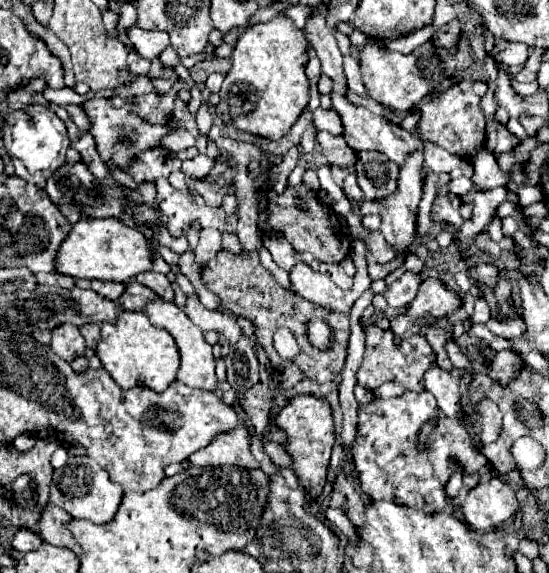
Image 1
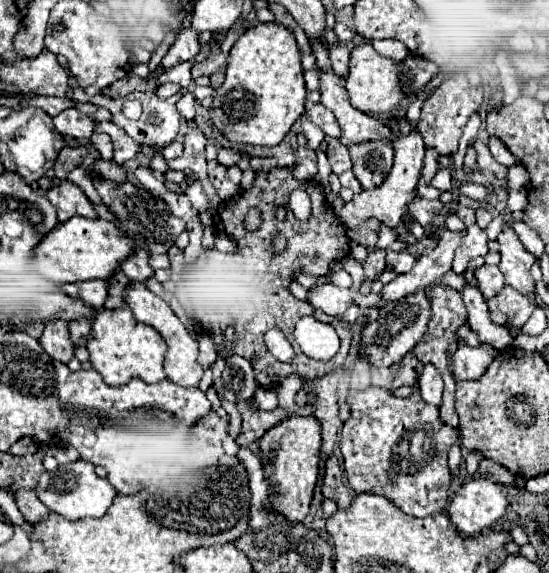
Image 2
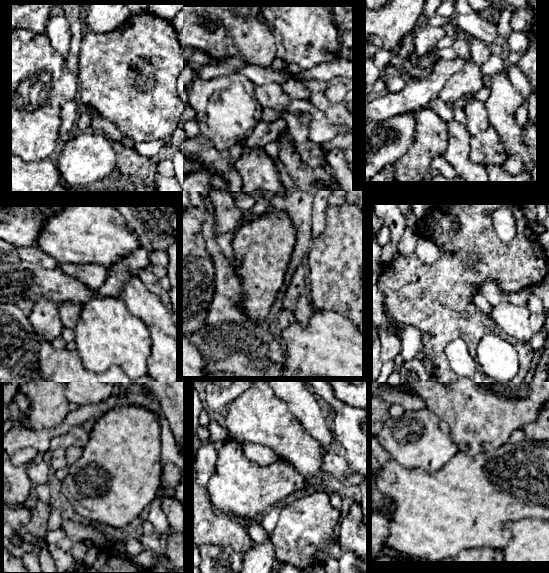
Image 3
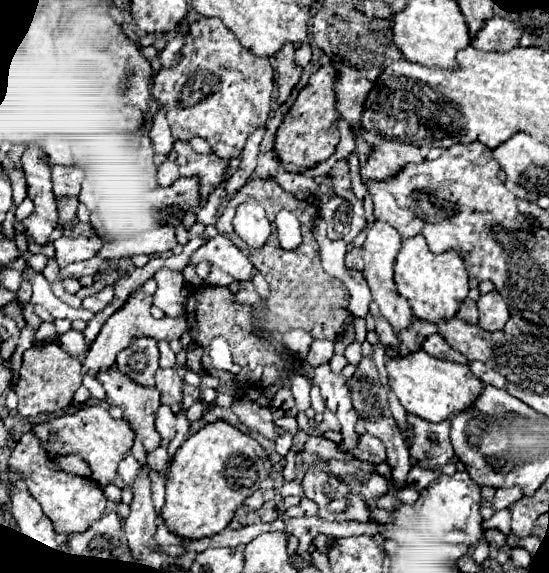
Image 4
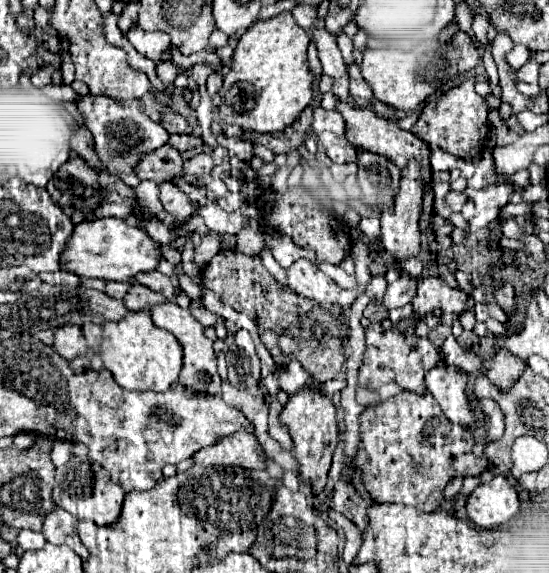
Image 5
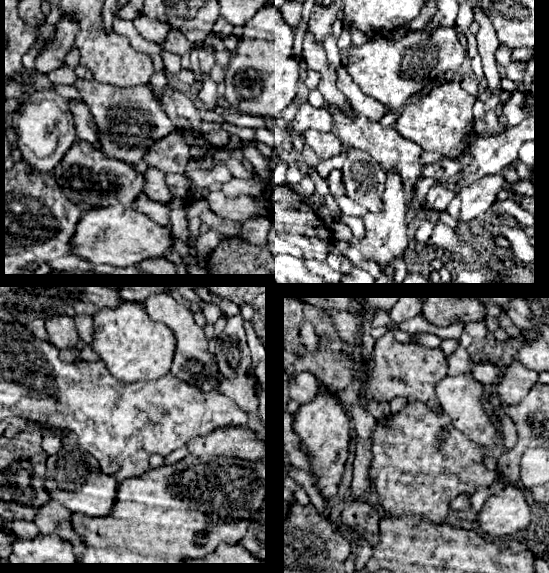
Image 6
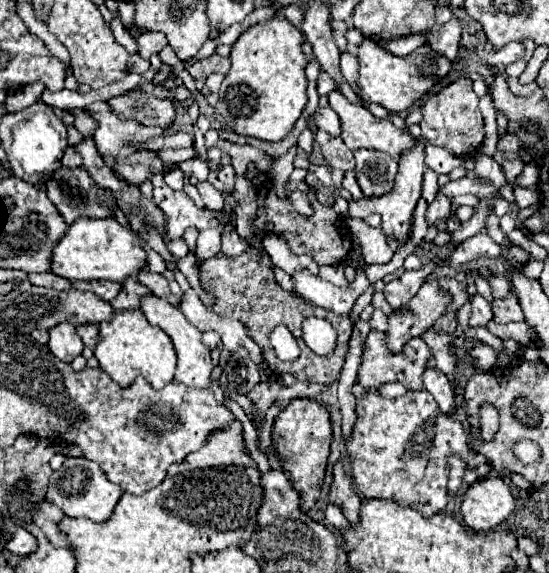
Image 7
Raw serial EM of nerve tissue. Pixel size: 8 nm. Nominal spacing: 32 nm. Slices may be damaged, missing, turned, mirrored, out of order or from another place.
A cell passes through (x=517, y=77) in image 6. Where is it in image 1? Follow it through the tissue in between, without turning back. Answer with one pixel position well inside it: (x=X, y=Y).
(x=530, y=73)

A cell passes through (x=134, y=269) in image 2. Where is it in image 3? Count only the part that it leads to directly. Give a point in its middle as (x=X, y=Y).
(x=136, y=261)

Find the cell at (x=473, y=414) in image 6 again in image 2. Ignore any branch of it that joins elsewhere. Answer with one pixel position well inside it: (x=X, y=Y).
(x=431, y=386)

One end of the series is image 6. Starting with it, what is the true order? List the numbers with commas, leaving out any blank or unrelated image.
6, 5, 1, 7, 4, 3, 2

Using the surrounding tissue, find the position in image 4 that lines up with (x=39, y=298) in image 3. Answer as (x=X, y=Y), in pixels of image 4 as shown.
(x=497, y=335)

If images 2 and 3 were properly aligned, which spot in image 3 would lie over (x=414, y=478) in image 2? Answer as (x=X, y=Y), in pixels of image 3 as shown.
(x=25, y=121)

